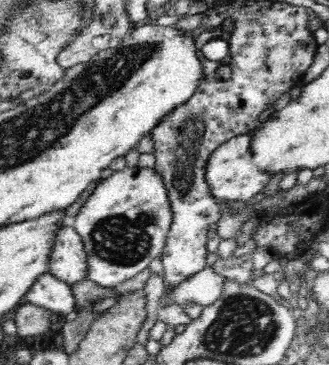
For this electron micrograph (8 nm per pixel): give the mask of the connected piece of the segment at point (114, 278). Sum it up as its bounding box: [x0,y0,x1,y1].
[74,166,172,288]

